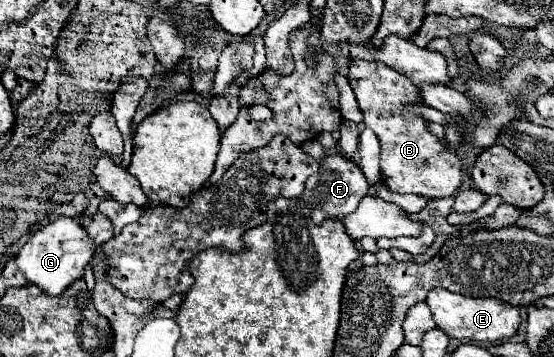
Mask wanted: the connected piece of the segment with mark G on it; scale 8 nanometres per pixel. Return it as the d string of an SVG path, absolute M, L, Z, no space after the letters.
M57 218L55 222L41 228L17 254L17 266L31 284L37 284L43 292L57 296L71 282L83 278L85 266L89 264L95 250L95 242L87 236L83 226L75 218Z

